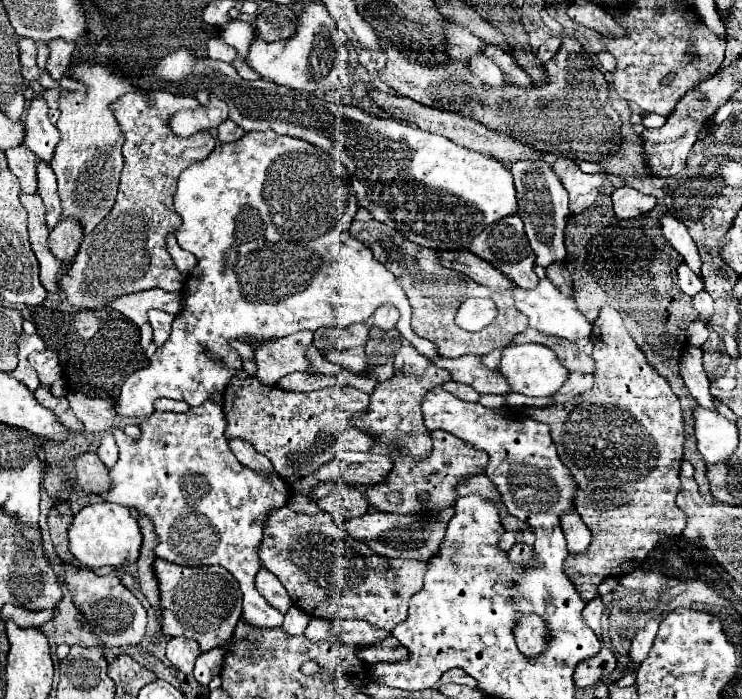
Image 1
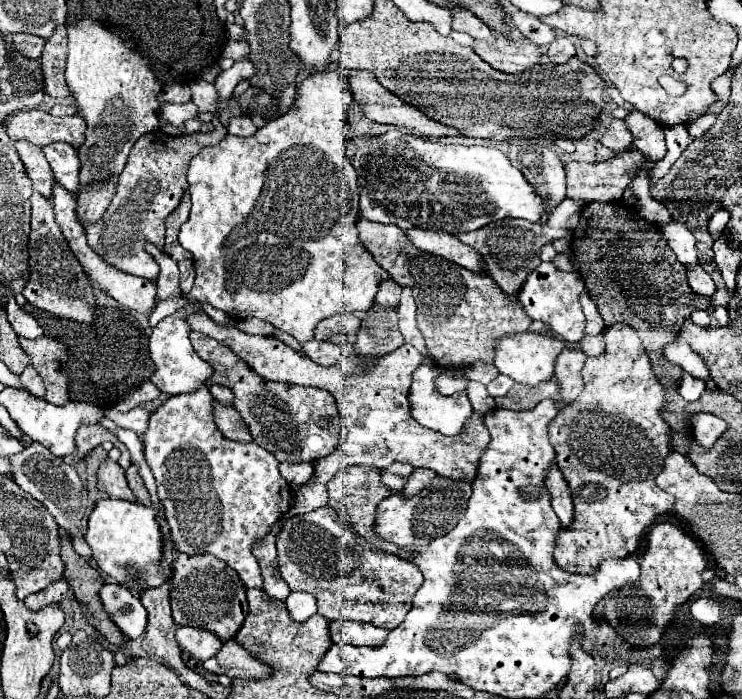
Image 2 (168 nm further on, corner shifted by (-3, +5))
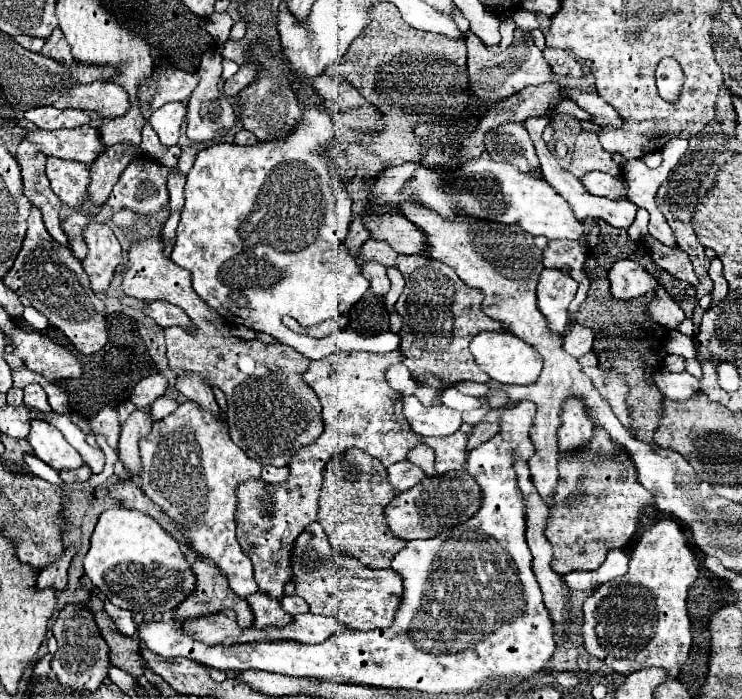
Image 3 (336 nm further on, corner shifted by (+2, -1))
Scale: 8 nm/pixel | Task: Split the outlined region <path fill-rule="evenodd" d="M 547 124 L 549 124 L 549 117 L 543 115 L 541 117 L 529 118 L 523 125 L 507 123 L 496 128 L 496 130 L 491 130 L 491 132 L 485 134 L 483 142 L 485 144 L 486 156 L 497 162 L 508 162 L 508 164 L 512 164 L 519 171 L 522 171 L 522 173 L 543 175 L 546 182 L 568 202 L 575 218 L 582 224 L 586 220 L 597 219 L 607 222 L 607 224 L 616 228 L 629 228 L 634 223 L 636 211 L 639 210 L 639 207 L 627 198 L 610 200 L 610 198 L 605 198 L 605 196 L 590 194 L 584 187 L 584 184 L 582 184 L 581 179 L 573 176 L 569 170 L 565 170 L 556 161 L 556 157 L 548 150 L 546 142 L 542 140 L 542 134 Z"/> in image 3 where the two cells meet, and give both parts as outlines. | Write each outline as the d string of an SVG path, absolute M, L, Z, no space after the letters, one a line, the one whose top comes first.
M546 115L529 118L526 120L526 123L523 124L532 138L536 153L538 153L541 167L540 174L543 175L546 182L548 182L548 184L550 184L550 186L568 202L575 218L582 224L586 220L597 219L599 221L607 222L607 224L615 226L616 228L629 228L631 224L634 223L636 211L639 210L639 207L630 202L627 198L622 198L622 200L610 200L610 198L605 198L605 196L594 196L594 194L590 194L584 187L584 184L582 184L581 179L573 176L569 170L565 170L561 164L556 161L556 157L548 150L546 142L542 140L542 134L547 124L549 124L549 117L546 117Z
M507 123L485 134L485 154L497 162L508 162L522 173L541 173L540 161L530 134L521 124Z

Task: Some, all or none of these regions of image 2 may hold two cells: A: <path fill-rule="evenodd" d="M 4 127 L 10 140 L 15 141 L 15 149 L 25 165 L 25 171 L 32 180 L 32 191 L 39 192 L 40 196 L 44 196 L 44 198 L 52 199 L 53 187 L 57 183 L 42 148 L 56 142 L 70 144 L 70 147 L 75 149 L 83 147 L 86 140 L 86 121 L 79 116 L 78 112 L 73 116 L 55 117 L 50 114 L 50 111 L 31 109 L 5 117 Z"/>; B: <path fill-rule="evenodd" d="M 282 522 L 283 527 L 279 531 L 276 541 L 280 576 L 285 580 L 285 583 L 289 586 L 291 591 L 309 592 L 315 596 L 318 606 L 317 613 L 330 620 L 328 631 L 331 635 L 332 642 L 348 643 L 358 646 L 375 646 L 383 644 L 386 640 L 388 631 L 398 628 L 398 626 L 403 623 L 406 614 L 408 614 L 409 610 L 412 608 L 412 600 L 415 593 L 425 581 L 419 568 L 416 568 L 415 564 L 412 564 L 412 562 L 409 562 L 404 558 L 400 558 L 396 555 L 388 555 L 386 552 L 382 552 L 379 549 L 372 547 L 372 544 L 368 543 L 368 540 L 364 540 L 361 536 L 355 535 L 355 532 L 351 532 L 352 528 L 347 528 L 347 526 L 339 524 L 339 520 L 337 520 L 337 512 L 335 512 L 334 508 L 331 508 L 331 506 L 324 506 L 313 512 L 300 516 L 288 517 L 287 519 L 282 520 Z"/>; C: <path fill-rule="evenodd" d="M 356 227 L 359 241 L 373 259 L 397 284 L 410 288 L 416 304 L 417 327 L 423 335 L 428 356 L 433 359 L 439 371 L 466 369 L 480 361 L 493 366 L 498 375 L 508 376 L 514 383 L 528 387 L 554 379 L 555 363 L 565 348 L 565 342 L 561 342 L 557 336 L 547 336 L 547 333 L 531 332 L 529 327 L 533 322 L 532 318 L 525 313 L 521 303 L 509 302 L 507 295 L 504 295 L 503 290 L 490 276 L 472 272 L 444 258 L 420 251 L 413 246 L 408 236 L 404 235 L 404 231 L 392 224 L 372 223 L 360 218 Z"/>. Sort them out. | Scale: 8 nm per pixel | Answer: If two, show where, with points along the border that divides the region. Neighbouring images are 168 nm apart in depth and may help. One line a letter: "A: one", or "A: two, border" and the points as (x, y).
A: two, border (15, 141), (27, 139), (41, 149)
B: two, border (330, 621), (338, 617), (347, 616), (349, 618), (369, 621), (378, 627), (388, 630)
C: two, border (529, 330), (526, 329), (501, 335), (495, 341), (492, 365)

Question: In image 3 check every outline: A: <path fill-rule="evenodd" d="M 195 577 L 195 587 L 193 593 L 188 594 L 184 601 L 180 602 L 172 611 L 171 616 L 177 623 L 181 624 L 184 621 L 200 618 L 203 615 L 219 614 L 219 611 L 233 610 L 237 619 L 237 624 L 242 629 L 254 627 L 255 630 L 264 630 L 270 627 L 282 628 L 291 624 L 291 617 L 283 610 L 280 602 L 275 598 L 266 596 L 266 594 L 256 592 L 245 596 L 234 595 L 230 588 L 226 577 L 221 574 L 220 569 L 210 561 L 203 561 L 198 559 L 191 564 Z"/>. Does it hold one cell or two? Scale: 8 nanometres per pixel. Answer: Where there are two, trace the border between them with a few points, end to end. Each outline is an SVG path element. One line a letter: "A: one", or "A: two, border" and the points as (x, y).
A: two, border (245, 598), (253, 616), (253, 626)

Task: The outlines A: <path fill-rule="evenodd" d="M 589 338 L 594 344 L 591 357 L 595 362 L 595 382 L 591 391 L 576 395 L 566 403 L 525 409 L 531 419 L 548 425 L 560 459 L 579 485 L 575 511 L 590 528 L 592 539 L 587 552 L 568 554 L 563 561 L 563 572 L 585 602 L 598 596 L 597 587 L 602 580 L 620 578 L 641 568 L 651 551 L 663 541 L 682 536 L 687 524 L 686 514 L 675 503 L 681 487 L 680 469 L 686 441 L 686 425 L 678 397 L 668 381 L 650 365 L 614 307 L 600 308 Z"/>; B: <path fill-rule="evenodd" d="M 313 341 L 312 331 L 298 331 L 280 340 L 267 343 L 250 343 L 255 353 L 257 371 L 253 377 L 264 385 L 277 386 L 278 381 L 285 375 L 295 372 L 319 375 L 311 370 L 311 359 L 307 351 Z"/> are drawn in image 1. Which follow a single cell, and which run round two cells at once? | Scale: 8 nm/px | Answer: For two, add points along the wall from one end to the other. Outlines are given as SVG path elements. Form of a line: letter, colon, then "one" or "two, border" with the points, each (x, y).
A: one
B: one

